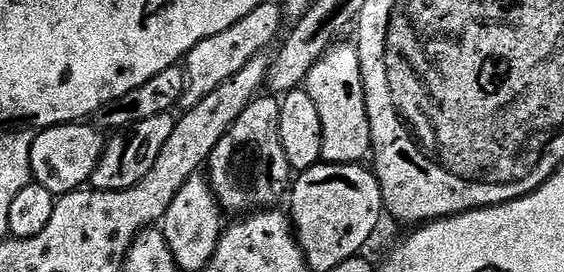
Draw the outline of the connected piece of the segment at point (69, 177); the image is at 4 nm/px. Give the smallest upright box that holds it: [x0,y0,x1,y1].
[30,123,106,195]

